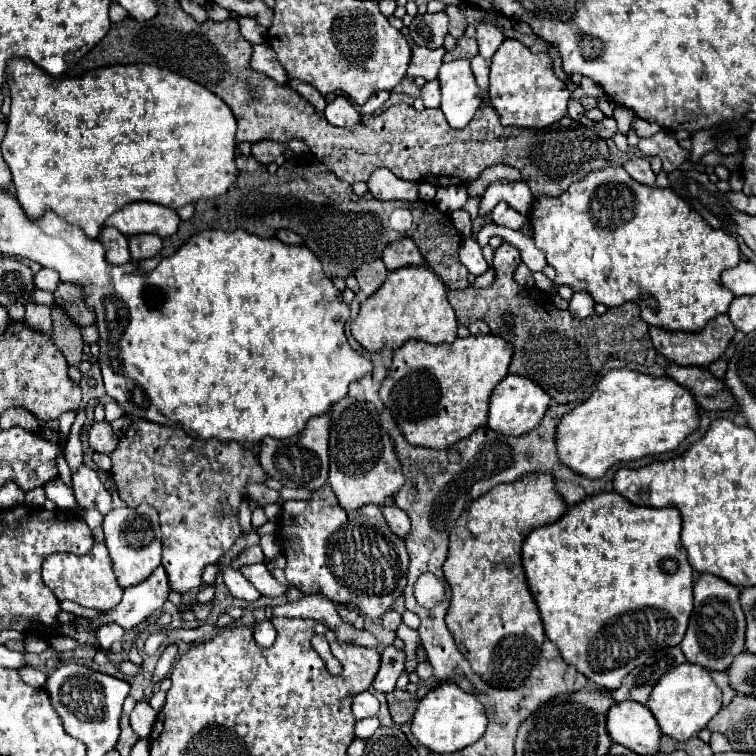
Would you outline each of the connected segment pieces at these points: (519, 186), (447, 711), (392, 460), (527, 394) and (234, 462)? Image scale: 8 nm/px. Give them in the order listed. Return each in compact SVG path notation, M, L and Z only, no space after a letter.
M497 180L485 188L485 192L481 196L481 204L479 204L479 214L481 216L491 214L491 210L499 202L507 202L517 212L529 214L531 204L533 204L533 196L531 196L531 190L527 188L525 180L519 180L519 182Z
M445 682L431 690L417 706L411 720L411 730L415 738L425 744L435 754L461 752L469 744L475 744L487 730L487 712L475 694L461 690L453 682Z
M345 396L333 406L331 416L331 440L329 440L329 484L343 510L357 510L365 504L383 506L387 498L393 498L405 484L401 464L397 460L389 434L381 428L379 414L365 402Z
M509 374L505 380L497 384L497 388L491 394L491 404L489 404L489 428L493 432L505 434L505 436L521 436L531 432L543 418L543 414L549 408L549 396L529 378L525 376L515 376Z
M133 420L131 426L127 428L127 432L121 436L121 442L119 442L119 448L111 454L111 460L113 460L113 468L111 468L111 474L113 474L113 480L117 484L117 492L121 496L121 500L129 506L129 508L135 508L139 504L149 504L153 506L157 512L159 512L159 520L161 520L161 530L163 530L163 558L161 558L161 564L163 568L167 570L167 576L169 576L169 584L171 584L171 592L179 592L179 594L185 594L193 588L199 588L201 586L201 572L207 564L217 564L221 560L221 556L231 548L231 544L237 540L239 536L239 520L237 520L237 508L241 504L241 500L245 498L245 484L251 480L251 482L265 482L265 472L263 468L259 466L259 462L255 460L255 456L241 448L237 442L221 442L217 438L209 438L209 440L201 440L201 438L193 438L189 436L183 428L179 426L161 426L161 424L155 424L155 422L149 422L149 420Z

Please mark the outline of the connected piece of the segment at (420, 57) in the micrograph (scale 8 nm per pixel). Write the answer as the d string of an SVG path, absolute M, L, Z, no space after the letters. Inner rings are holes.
M413 46L411 52L411 68L407 70L407 78L425 78L425 80L433 80L437 78L439 66L441 66L441 58L445 54L445 48L423 48L423 46Z

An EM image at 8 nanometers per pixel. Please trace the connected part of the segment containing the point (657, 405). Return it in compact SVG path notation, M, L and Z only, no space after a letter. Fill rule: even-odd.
M619 368L609 370L589 400L563 416L557 426L557 452L571 470L587 478L601 478L617 462L677 450L697 428L699 412L689 388L669 376L657 378Z

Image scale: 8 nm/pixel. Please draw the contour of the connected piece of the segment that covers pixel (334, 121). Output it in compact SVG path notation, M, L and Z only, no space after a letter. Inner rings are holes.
M337 96L331 104L327 104L325 118L331 126L353 128L359 122L359 112L355 110L355 106L345 96Z

